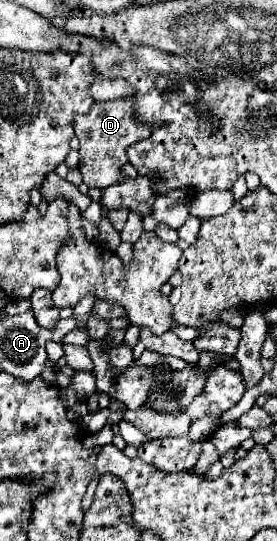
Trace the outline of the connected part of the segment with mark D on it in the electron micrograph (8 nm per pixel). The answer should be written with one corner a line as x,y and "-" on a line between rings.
130,97
114,99
114,101
94,101
88,113
74,115
74,131
76,131
76,137
80,139
78,169
82,173
82,179
88,187
98,187
98,189
120,183
122,181
120,167
128,161
126,149
150,137
150,127
134,119

